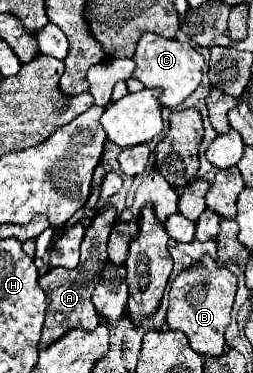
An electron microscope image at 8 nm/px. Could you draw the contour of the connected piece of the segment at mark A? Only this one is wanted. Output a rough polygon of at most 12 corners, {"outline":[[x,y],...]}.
{"outline":[[115,208],[95,216],[75,270],[39,278],[47,294],[39,348],[73,328],[93,330],[91,302],[107,262]]}

